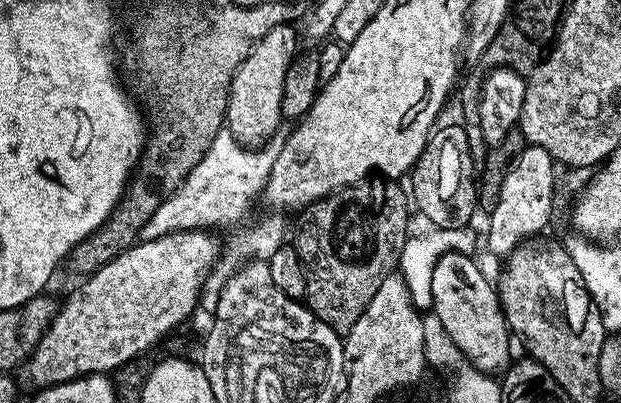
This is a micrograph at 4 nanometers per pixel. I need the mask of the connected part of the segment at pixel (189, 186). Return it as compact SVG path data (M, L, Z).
M226 128L219 131L201 162L183 179L177 191L167 196L150 216L143 227L142 237L152 240L167 236L170 232L215 230L217 226L237 223L264 188L267 162L255 152L258 151L239 143Z

